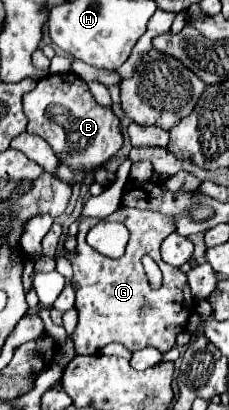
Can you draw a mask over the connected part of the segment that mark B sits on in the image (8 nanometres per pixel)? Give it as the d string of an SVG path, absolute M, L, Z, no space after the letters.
M74 73L46 75L36 89L24 95L24 113L28 117L28 131L46 139L46 143L60 151L62 163L74 169L92 169L104 165L122 147L120 119L110 107L94 101L84 79Z

